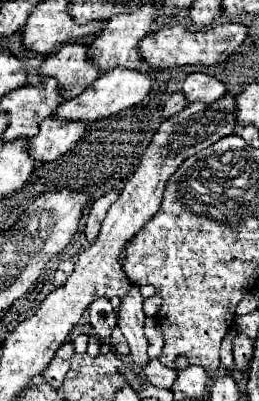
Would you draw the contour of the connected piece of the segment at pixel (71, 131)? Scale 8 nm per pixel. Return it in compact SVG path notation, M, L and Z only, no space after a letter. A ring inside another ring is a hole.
M55 116L45 118L39 126L39 134L29 140L29 154L41 162L57 160L87 132L85 122L63 122Z

